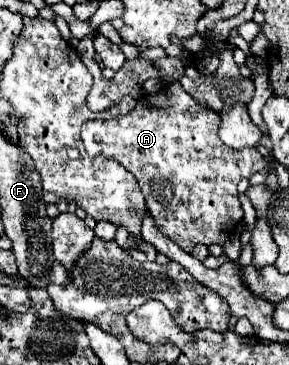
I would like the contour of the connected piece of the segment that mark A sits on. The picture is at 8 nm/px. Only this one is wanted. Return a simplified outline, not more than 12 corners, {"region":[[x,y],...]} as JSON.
{"region":[[179,81],[87,121],[87,155],[121,161],[157,227],[191,253],[241,223],[219,115]]}

